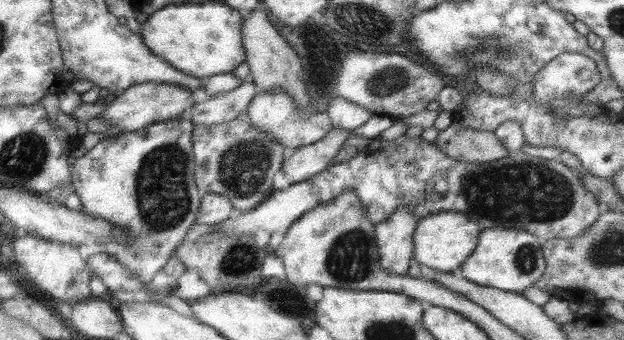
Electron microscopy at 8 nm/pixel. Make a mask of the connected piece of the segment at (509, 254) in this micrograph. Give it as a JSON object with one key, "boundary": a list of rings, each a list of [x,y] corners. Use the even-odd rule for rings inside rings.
{"boundary":[[[486,228],[479,233],[473,254],[460,266],[463,276],[475,284],[521,294],[541,278],[546,262],[533,234],[516,228]]]}

